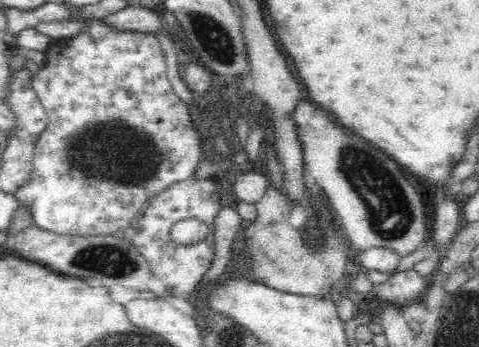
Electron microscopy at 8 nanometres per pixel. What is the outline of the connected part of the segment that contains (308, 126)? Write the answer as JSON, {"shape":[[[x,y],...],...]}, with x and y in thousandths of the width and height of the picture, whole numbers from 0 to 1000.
{"shape":[[[624,291],[612,337],[620,349],[626,409],[633,412],[637,496],[653,507],[674,559],[685,565],[695,611],[708,622],[716,680],[731,695],[739,729],[804,712],[841,744],[898,689],[879,571],[871,565],[862,530],[846,513],[846,496],[816,455],[808,455],[804,438],[779,427],[762,398],[754,403],[745,386],[733,386],[737,375],[712,363],[689,320],[670,305],[662,311],[658,294]]]}

